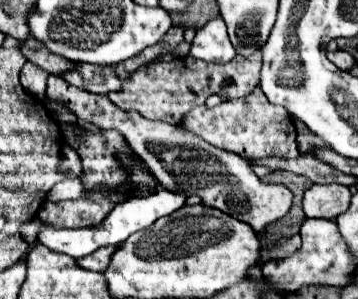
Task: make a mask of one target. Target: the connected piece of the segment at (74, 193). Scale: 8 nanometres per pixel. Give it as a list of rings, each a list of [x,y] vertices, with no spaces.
[[[81,179],[71,183],[57,183],[51,193],[47,195],[49,201],[65,201],[65,199],[79,199],[85,195],[85,185]]]

